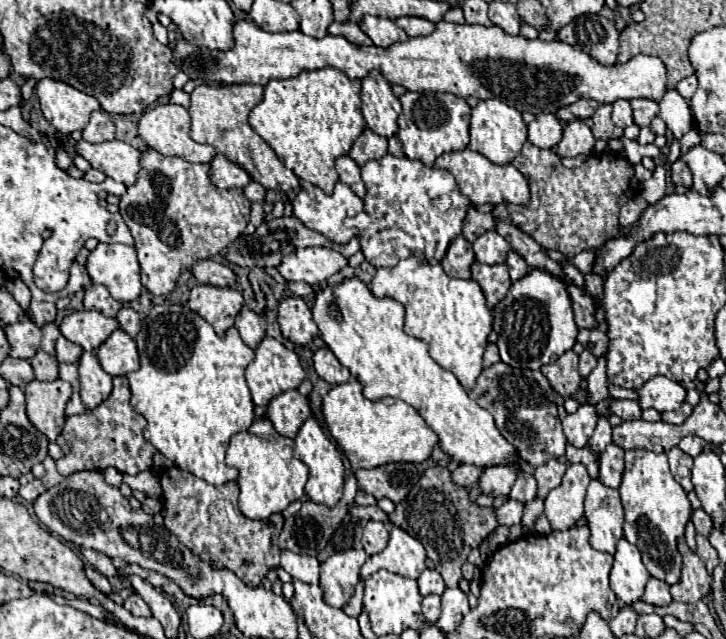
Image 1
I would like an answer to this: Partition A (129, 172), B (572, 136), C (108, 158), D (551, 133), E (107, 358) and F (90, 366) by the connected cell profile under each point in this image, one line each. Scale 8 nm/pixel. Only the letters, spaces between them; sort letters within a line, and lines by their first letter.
A C
B
D
E
F

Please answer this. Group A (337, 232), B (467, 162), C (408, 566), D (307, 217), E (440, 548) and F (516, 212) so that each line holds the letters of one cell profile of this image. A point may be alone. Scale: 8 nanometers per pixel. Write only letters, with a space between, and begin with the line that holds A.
A D
B
C
E
F

